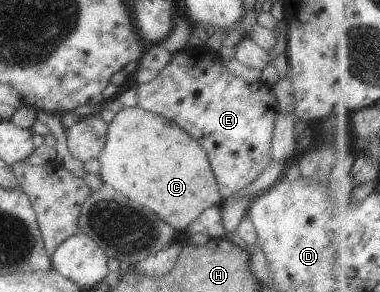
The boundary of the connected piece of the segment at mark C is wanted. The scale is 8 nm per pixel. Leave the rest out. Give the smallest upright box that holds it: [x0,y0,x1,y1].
[65,107,223,239]

